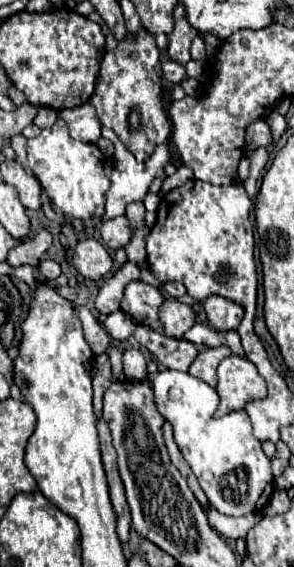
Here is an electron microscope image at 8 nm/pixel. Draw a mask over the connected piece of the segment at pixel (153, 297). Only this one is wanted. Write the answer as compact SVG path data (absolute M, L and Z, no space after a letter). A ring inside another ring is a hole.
M135 279L127 283L125 287L125 297L121 301L121 311L131 315L131 319L139 325L151 327L157 333L163 333L163 325L157 319L159 305L163 303L163 295L157 287L151 287L143 283L141 279Z

